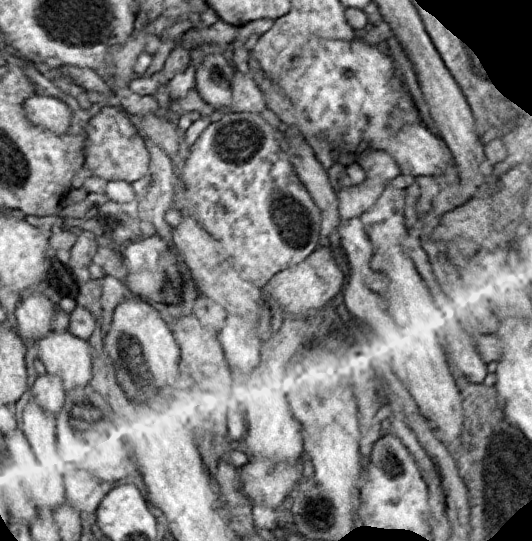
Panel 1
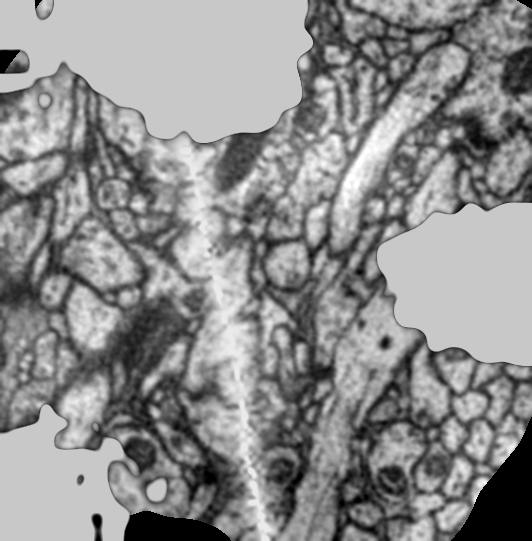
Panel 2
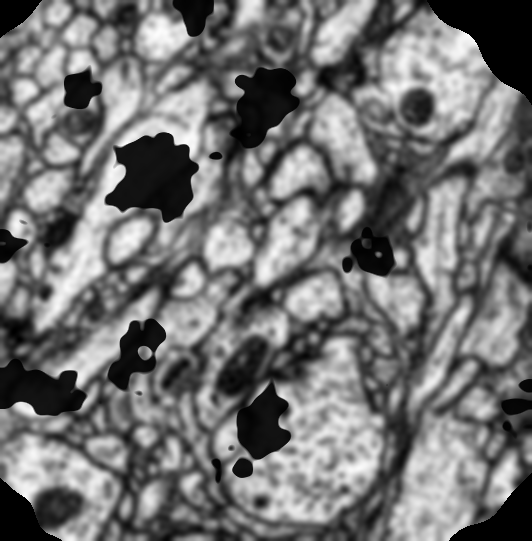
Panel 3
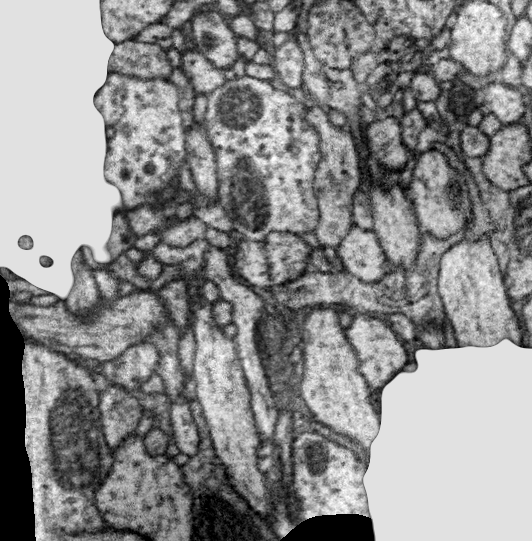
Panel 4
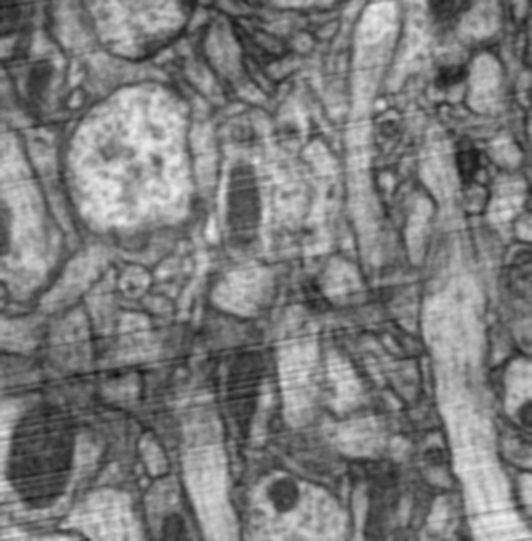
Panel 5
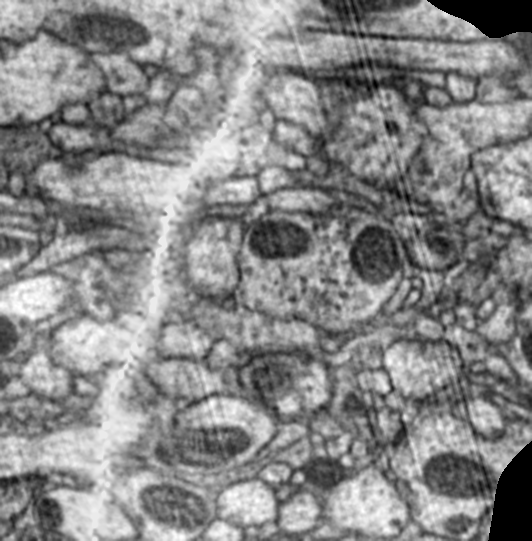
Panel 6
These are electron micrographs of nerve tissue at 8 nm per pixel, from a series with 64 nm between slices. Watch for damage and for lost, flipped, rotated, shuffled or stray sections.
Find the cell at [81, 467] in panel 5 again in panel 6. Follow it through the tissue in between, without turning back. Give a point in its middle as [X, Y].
[124, 77]

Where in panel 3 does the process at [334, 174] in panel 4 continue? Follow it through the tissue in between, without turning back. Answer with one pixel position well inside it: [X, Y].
[184, 324]

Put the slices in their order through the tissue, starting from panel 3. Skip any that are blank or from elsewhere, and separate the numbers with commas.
3, 2, 5, 4, 1, 6

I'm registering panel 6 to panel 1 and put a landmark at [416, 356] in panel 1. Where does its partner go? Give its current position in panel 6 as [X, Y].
[94, 180]

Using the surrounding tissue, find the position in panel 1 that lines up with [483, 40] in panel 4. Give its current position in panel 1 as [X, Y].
[8, 249]

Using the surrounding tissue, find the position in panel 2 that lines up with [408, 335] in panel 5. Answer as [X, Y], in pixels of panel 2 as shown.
[321, 351]

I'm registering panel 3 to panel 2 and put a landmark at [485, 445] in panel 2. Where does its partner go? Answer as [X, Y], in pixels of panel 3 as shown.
[76, 19]

